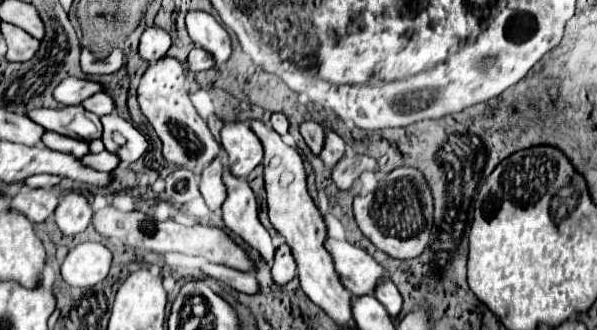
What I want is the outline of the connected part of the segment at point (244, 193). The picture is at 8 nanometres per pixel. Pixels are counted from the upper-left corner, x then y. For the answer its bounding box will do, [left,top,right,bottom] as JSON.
[222,169,274,263]

